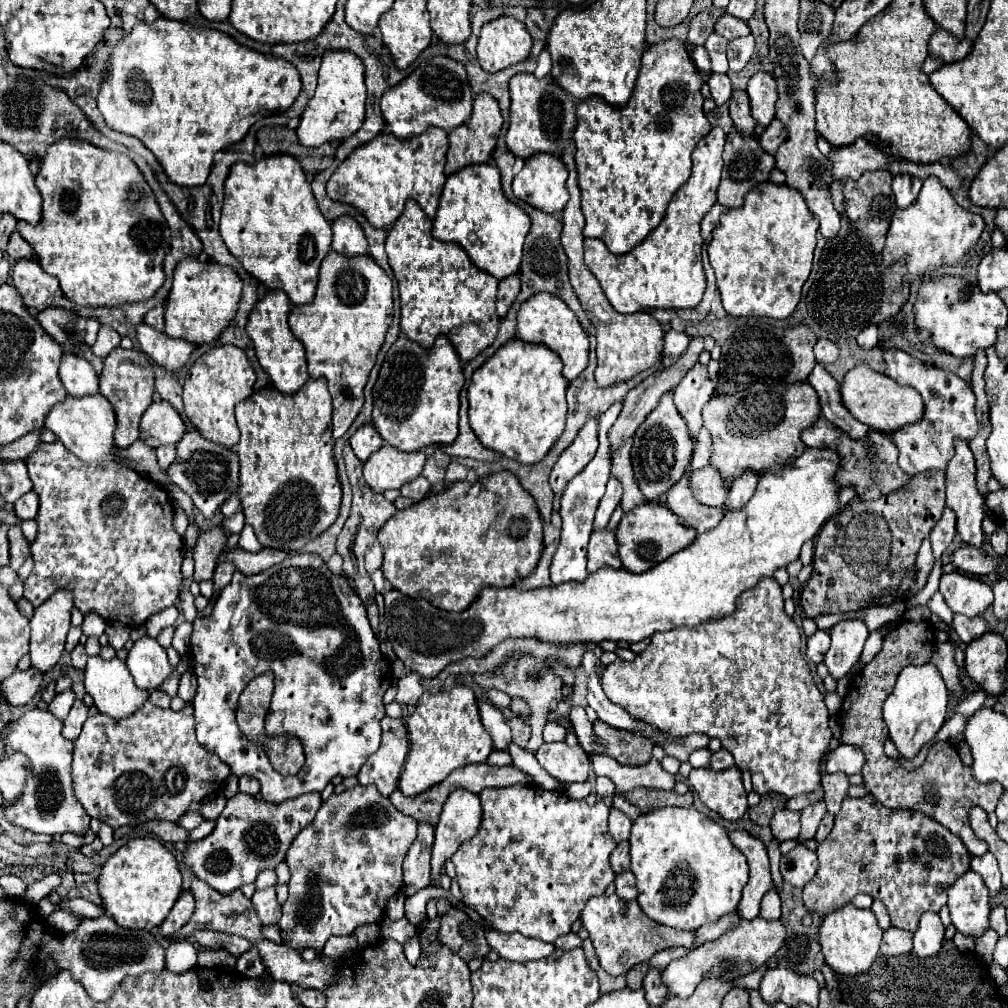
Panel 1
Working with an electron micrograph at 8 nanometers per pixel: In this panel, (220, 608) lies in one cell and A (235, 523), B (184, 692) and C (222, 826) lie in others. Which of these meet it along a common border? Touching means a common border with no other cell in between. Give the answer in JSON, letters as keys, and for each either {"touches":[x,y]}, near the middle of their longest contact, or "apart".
{"A":"apart","B":{"touches":[196,682]},"C":{"touches":[289,798]}}

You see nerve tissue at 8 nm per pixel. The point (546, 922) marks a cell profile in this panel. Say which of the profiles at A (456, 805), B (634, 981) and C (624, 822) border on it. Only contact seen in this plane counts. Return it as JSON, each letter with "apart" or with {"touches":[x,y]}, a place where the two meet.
{"A":{"touches":[478,829]},"B":"apart","C":{"touches":[608,827]}}

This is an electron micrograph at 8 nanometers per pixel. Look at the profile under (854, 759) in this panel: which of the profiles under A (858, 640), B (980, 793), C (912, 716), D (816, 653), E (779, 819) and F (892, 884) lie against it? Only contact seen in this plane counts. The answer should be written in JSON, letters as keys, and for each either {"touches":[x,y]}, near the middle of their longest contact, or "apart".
{"A":"apart","B":{"touches":[860,750]},"C":"apart","D":"apart","E":"apart","F":"apart"}

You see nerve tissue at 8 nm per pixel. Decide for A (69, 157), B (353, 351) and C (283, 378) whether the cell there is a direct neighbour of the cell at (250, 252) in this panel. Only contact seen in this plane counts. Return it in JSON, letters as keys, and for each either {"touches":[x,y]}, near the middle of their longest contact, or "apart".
{"A":"apart","B":{"touches":[317,282]},"C":{"touches":[285,293]}}

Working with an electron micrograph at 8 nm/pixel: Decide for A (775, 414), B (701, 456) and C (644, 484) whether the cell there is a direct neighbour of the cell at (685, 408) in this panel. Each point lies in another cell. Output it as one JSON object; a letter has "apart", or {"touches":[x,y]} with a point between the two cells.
{"A":{"touches":[702,410]},"B":{"touches":[698,435]},"C":{"touches":[681,417]}}

